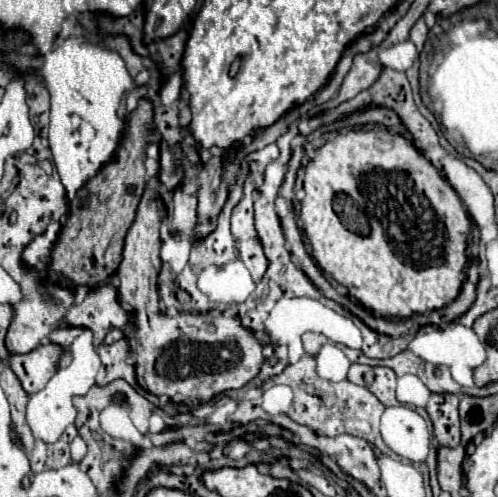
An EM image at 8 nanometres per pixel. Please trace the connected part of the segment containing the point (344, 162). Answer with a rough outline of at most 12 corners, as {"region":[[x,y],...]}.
{"region":[[401,134],[307,164],[323,272],[375,318],[447,308],[469,214]]}

